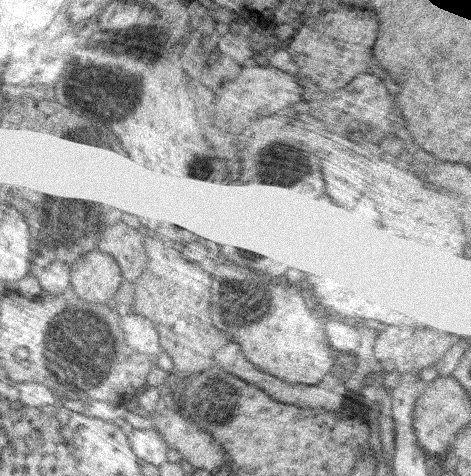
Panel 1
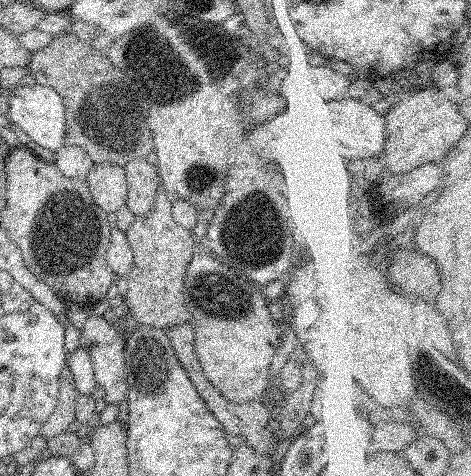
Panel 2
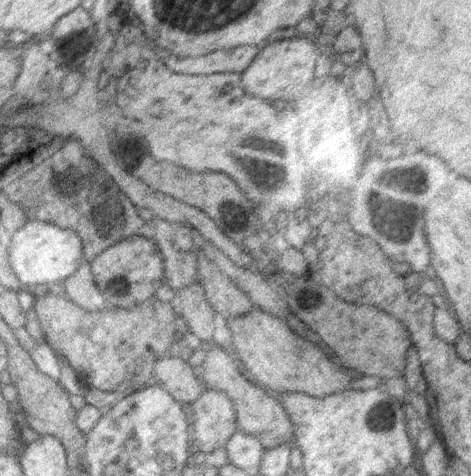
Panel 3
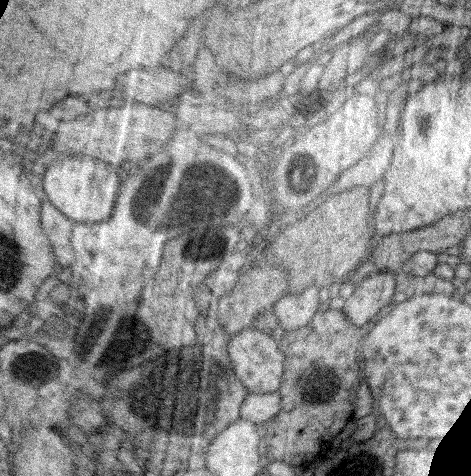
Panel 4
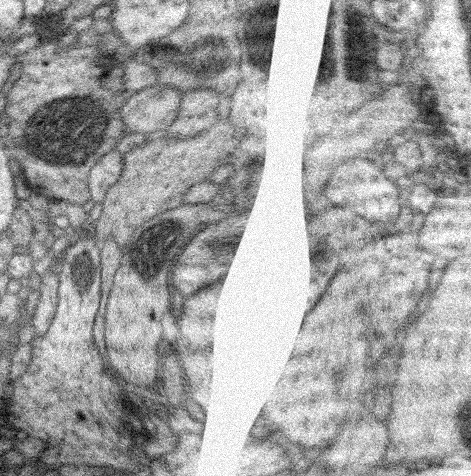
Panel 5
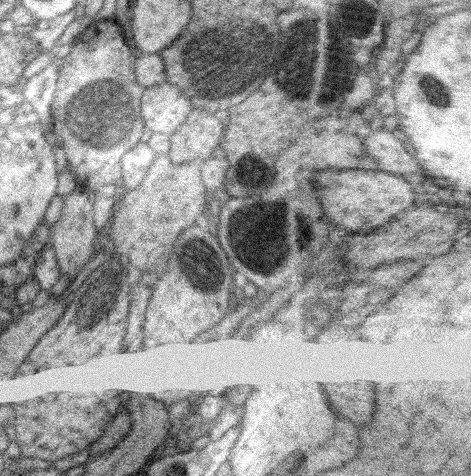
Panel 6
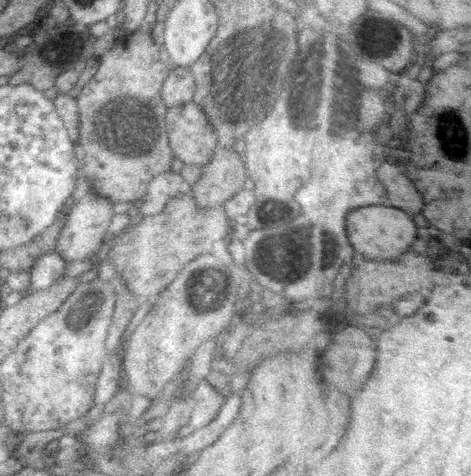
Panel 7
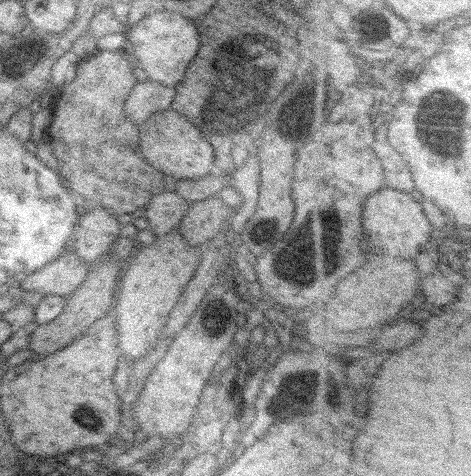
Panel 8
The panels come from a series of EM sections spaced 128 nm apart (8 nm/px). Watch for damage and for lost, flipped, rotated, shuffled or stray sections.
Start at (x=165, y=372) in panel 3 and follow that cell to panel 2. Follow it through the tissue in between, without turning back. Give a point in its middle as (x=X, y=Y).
(x=101, y=340)

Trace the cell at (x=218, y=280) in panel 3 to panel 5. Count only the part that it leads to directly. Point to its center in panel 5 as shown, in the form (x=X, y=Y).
(x=199, y=108)

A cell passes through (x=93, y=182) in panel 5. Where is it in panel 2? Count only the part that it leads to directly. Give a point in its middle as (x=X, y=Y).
(x=120, y=253)

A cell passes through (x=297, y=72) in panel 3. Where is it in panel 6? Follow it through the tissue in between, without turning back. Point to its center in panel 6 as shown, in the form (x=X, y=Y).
(x=371, y=198)

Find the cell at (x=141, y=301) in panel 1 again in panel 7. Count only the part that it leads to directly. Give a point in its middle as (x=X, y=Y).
(x=153, y=251)

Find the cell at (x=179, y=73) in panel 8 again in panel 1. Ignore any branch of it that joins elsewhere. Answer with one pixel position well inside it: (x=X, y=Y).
(x=1, y=242)

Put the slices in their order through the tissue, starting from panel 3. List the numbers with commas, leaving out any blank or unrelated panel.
3, 8, 4, 7, 6, 2, 1, 5

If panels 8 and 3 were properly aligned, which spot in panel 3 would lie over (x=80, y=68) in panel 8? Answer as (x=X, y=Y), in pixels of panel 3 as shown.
(x=40, y=340)

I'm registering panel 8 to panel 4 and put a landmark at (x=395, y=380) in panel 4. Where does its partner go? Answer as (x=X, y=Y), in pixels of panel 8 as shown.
(x=15, y=173)

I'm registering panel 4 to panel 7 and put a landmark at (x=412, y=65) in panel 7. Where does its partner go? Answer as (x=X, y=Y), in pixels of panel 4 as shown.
(x=16, y=340)

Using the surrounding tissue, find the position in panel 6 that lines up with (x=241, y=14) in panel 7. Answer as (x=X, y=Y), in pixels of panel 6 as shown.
(x=223, y=9)

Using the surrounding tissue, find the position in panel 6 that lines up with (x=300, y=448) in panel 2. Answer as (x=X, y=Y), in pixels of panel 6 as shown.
(x=177, y=462)

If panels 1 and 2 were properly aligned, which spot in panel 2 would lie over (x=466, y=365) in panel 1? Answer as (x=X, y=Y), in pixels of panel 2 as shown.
(x=414, y=453)

